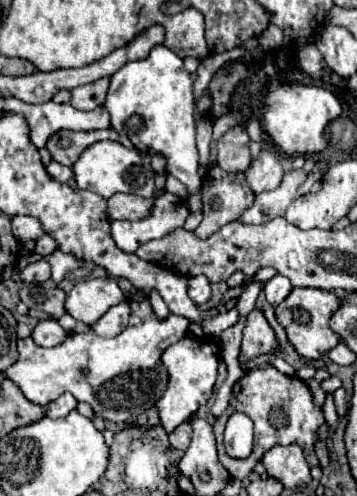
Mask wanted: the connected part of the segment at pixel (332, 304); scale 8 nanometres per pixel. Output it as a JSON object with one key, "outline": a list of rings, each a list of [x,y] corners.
{"outline":[[[293,289],[283,303],[275,307],[277,321],[285,327],[289,343],[295,347],[295,351],[305,359],[319,359],[327,351],[331,351],[339,337],[329,329],[329,317],[339,309],[339,299],[323,289]]]}

